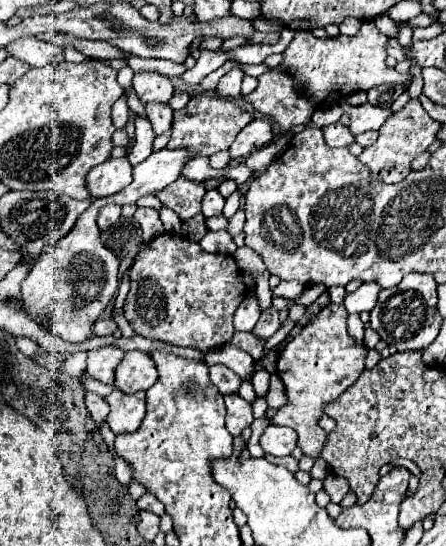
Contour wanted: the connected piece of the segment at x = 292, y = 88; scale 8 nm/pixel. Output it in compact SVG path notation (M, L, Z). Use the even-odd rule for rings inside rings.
M363 21L359 35L353 37L341 35L337 39L317 39L311 31L297 31L295 39L283 53L283 63L261 75L259 87L243 97L243 101L277 121L281 135L285 135L291 127L305 125L319 103L341 101L349 93L369 91L377 85L401 85L407 89L413 81L413 75L401 75L385 65L388 41L389 37L381 33L373 21ZM301 89L305 95L301 95Z

